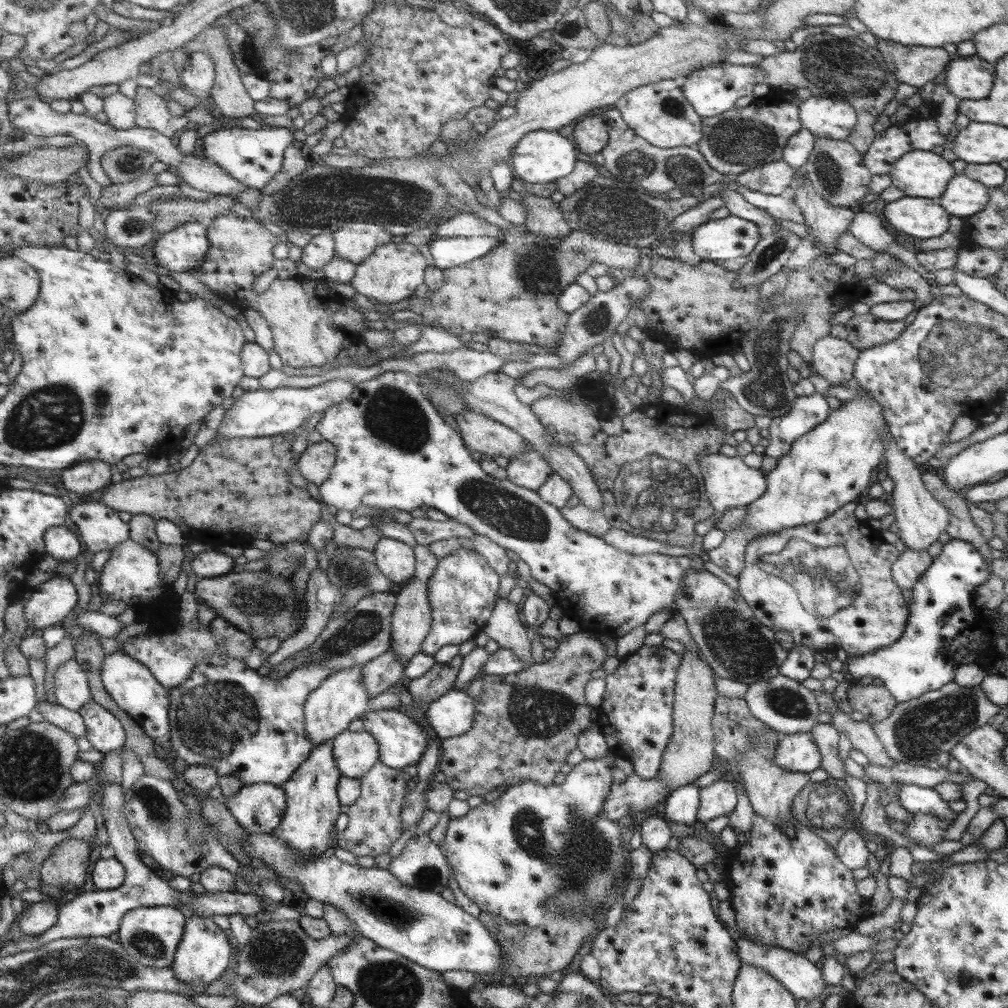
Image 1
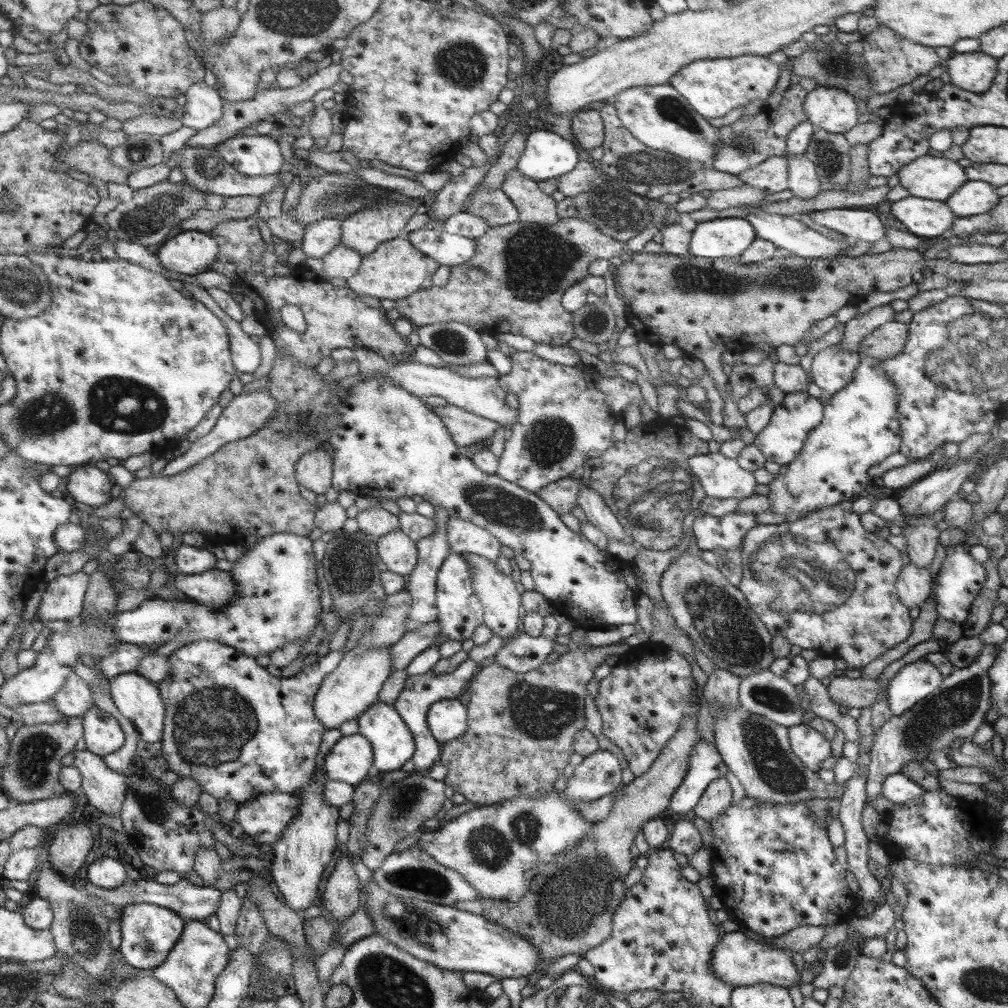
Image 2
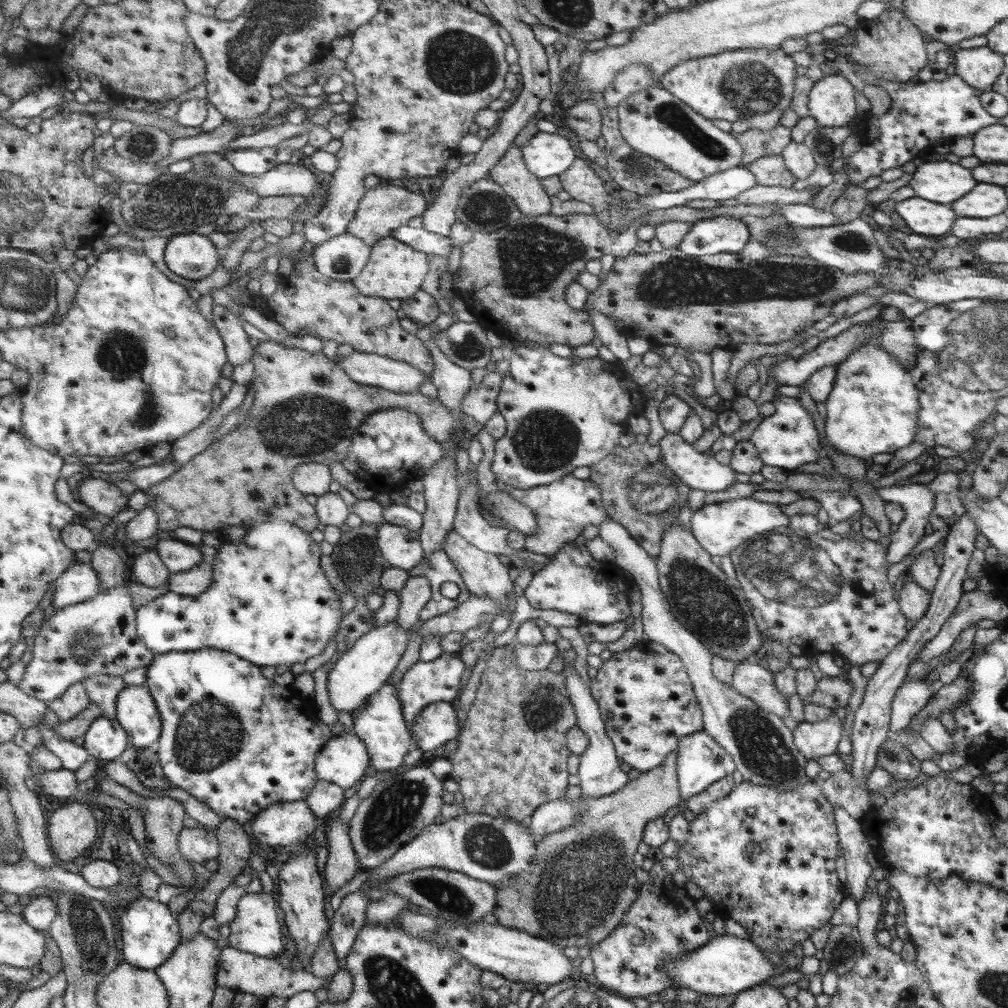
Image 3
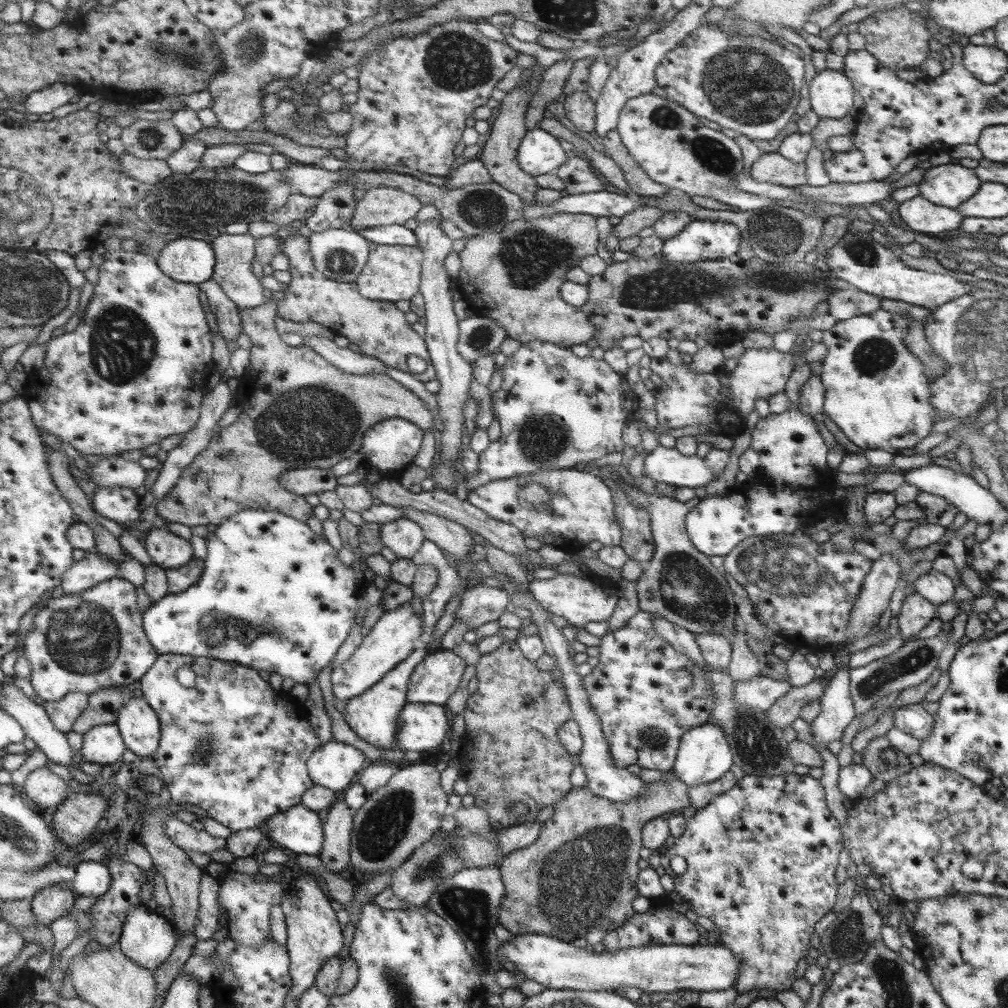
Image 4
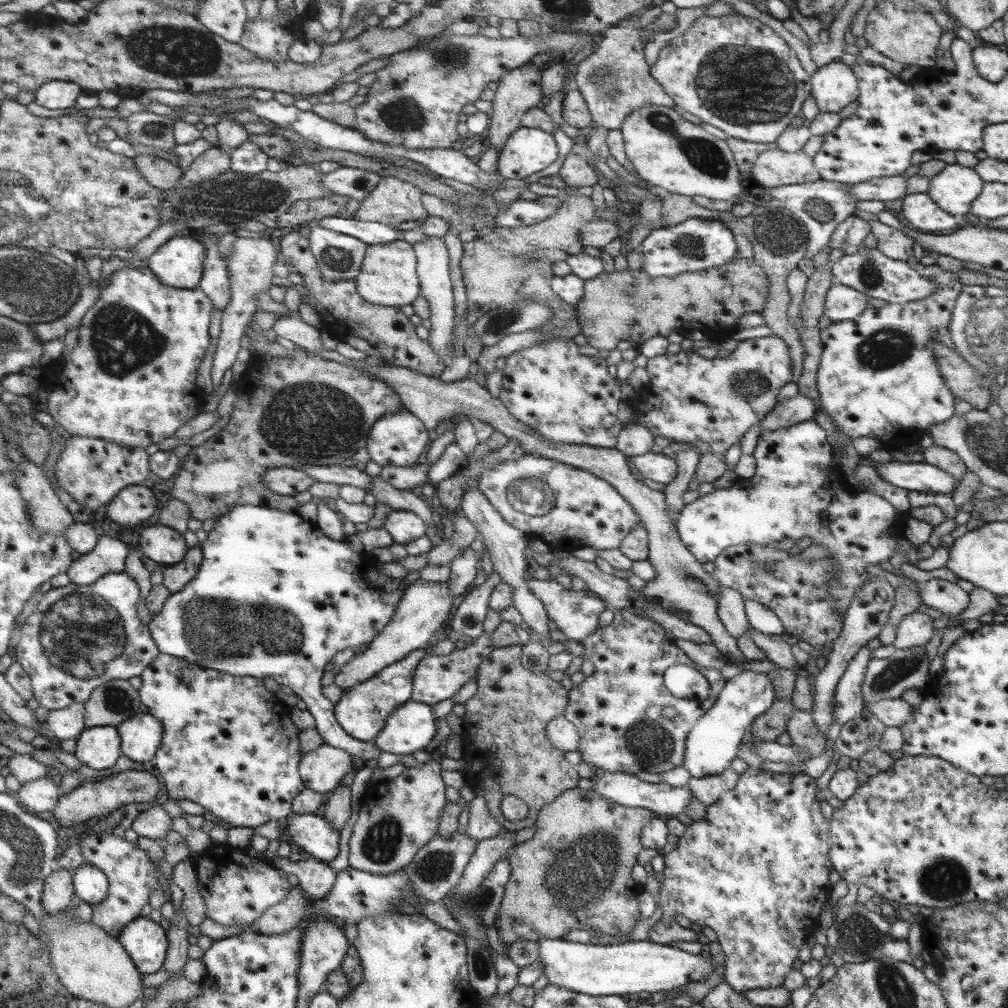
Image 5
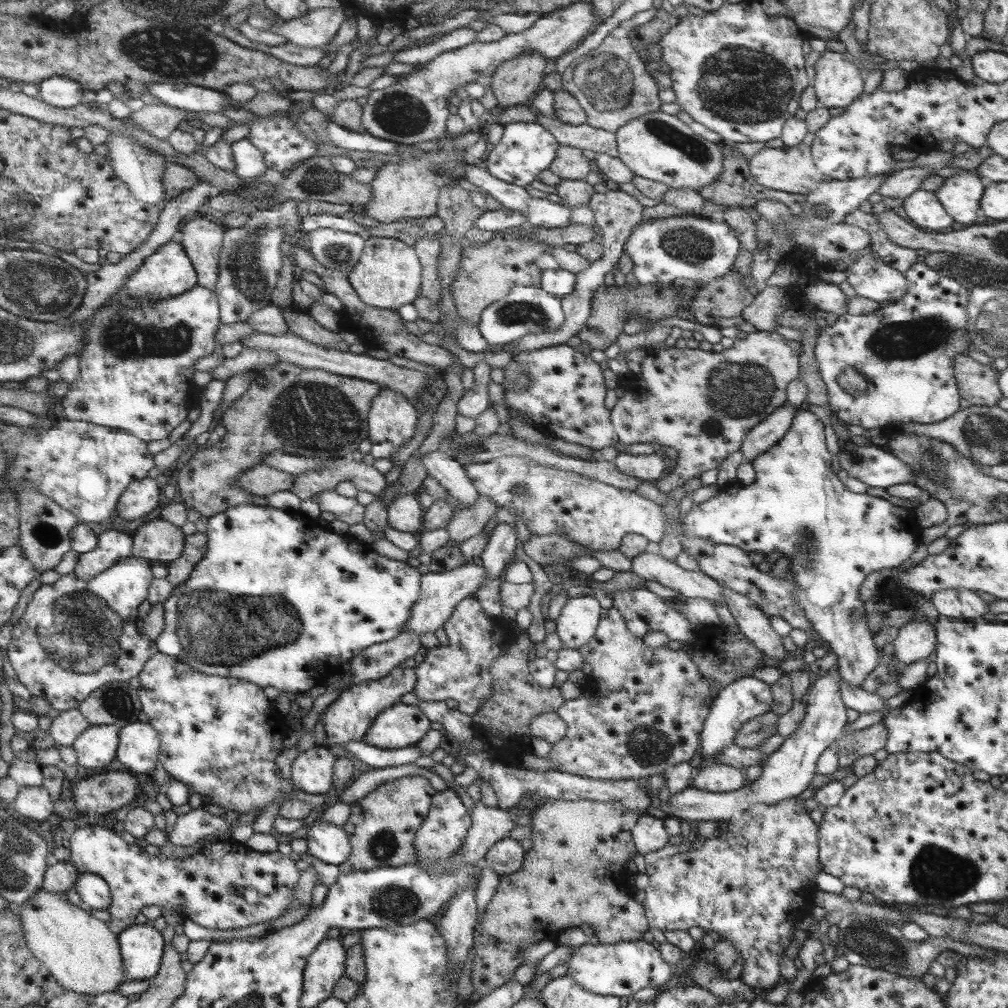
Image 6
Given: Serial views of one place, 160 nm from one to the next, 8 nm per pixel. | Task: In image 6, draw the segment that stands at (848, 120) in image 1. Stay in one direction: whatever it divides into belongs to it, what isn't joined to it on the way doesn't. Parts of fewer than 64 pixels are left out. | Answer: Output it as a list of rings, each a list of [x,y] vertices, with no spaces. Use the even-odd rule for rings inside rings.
[[[826,50],[815,62],[813,87],[820,106],[847,108],[864,92],[858,66],[848,62],[842,53]]]

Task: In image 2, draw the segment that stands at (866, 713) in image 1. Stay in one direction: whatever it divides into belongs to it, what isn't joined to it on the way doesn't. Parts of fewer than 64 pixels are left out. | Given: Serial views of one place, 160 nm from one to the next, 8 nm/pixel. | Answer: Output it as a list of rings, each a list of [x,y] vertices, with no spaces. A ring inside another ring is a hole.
[[[840,672],[831,677],[827,689],[832,702],[838,706],[863,709],[879,701],[879,685],[873,679],[852,679]]]

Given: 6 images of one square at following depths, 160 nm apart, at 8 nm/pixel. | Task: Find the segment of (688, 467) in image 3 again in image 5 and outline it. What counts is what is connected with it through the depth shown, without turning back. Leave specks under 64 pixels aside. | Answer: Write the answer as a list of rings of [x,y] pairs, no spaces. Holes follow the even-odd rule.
[[[657,449],[642,456],[633,456],[629,462],[636,466],[644,478],[664,485],[672,482],[679,473],[677,462]]]

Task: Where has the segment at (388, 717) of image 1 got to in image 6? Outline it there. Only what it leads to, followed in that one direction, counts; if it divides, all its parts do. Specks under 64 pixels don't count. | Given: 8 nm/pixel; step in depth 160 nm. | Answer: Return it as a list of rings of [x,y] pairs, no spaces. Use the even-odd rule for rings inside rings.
[[[396,667],[388,676],[380,680],[370,680],[344,690],[321,714],[324,732],[331,742],[362,741],[370,726],[383,710],[390,709],[406,693],[412,692],[418,684],[418,675],[414,668]]]

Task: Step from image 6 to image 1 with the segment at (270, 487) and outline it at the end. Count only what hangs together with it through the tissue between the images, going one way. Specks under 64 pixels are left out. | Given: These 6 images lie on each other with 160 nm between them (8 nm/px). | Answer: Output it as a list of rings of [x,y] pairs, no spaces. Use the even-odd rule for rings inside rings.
[[[327,440],[318,444],[309,444],[302,452],[297,465],[300,474],[308,483],[320,487],[331,477],[331,471],[337,461],[337,447]]]

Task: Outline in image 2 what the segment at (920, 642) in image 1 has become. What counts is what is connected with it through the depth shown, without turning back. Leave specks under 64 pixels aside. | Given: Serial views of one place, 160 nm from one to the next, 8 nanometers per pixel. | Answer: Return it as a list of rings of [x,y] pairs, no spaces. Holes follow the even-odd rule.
[[[962,543],[946,547],[946,549],[946,559],[936,581],[937,618],[941,617],[962,626],[968,619],[972,603],[984,586],[986,570],[982,564],[974,560],[968,552],[968,547],[964,547]],[[926,655],[916,662],[904,665],[904,667],[894,675],[889,684],[888,700],[893,716],[900,716],[906,713],[907,710],[918,705],[923,698],[934,693],[942,684],[943,678],[944,676],[940,674],[937,667],[927,661]]]

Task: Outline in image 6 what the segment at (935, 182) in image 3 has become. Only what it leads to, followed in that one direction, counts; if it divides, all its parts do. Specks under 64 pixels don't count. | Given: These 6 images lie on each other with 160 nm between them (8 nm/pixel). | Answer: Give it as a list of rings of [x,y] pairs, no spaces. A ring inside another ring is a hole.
[[[962,171],[945,178],[945,184],[935,193],[957,223],[974,224],[978,218],[982,218],[982,198],[986,192],[986,184],[984,178],[972,171]]]

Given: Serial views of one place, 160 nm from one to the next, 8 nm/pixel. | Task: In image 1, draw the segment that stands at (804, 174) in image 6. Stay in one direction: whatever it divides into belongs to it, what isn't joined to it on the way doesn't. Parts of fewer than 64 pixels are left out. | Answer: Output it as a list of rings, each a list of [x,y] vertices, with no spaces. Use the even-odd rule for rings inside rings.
[[[780,159],[756,168],[748,168],[736,180],[750,190],[767,195],[785,195],[796,176],[796,168]]]

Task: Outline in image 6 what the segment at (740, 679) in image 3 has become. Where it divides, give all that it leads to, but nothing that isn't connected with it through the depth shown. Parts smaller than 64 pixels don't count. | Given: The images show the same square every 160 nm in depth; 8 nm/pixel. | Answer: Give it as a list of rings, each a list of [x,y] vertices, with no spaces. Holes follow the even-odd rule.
[[[642,553],[631,559],[631,570],[638,576],[681,592],[688,598],[705,598],[724,603],[722,586],[700,570],[685,570],[675,561],[666,560],[659,554]]]

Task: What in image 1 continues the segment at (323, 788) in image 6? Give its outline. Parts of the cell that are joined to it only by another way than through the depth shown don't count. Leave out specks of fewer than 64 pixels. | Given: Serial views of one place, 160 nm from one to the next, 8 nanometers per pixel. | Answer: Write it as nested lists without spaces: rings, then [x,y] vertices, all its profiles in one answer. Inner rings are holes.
[[[345,730],[334,737],[332,742],[338,769],[346,778],[361,779],[379,762],[379,743],[366,730]]]

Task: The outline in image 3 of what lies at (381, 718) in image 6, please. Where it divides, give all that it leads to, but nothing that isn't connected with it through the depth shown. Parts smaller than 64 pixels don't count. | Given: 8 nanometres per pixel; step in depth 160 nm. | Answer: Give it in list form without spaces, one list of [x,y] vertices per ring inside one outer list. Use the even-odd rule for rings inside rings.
[[[438,702],[420,712],[415,724],[410,726],[414,744],[422,752],[434,751],[436,746],[446,744],[458,736],[458,720],[454,704]]]

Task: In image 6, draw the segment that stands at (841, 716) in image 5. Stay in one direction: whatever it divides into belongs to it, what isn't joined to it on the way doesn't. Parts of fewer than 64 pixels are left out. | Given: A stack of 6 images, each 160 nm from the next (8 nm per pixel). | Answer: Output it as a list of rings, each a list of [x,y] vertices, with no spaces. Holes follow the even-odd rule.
[[[799,408],[794,420],[792,420],[792,426],[790,426],[783,438],[778,441],[778,444],[775,444],[773,448],[769,448],[764,454],[761,454],[751,462],[755,469],[754,483],[751,483],[750,486],[743,486],[739,483],[733,484],[727,489],[727,492],[720,491],[716,497],[712,497],[704,503],[694,504],[689,513],[681,519],[683,520],[685,533],[691,537],[705,538],[714,544],[737,546],[748,553],[754,551],[769,555],[772,552],[778,552],[778,554],[782,554],[782,558],[788,558],[790,561],[789,572],[795,575],[795,602],[798,602],[799,606],[802,606],[803,610],[806,611],[808,620],[812,622],[812,629],[819,634],[819,638],[822,638],[824,642],[828,642],[833,652],[837,654],[838,671],[842,675],[843,680],[850,686],[860,687],[866,676],[876,668],[882,655],[875,645],[874,634],[872,634],[871,628],[868,626],[866,606],[859,597],[860,585],[870,572],[876,572],[876,570],[879,571],[882,568],[904,566],[904,562],[908,562],[908,558],[912,558],[912,554],[916,554],[916,550],[920,550],[922,528],[920,522],[917,521],[915,510],[910,511],[904,506],[896,506],[896,502],[889,502],[882,497],[868,495],[867,493],[854,494],[854,492],[848,492],[844,488],[844,484],[838,480],[838,476],[828,470],[830,458],[832,458],[832,454],[828,452],[826,442],[824,442],[824,424],[818,420],[816,414],[812,414],[808,409]]]

